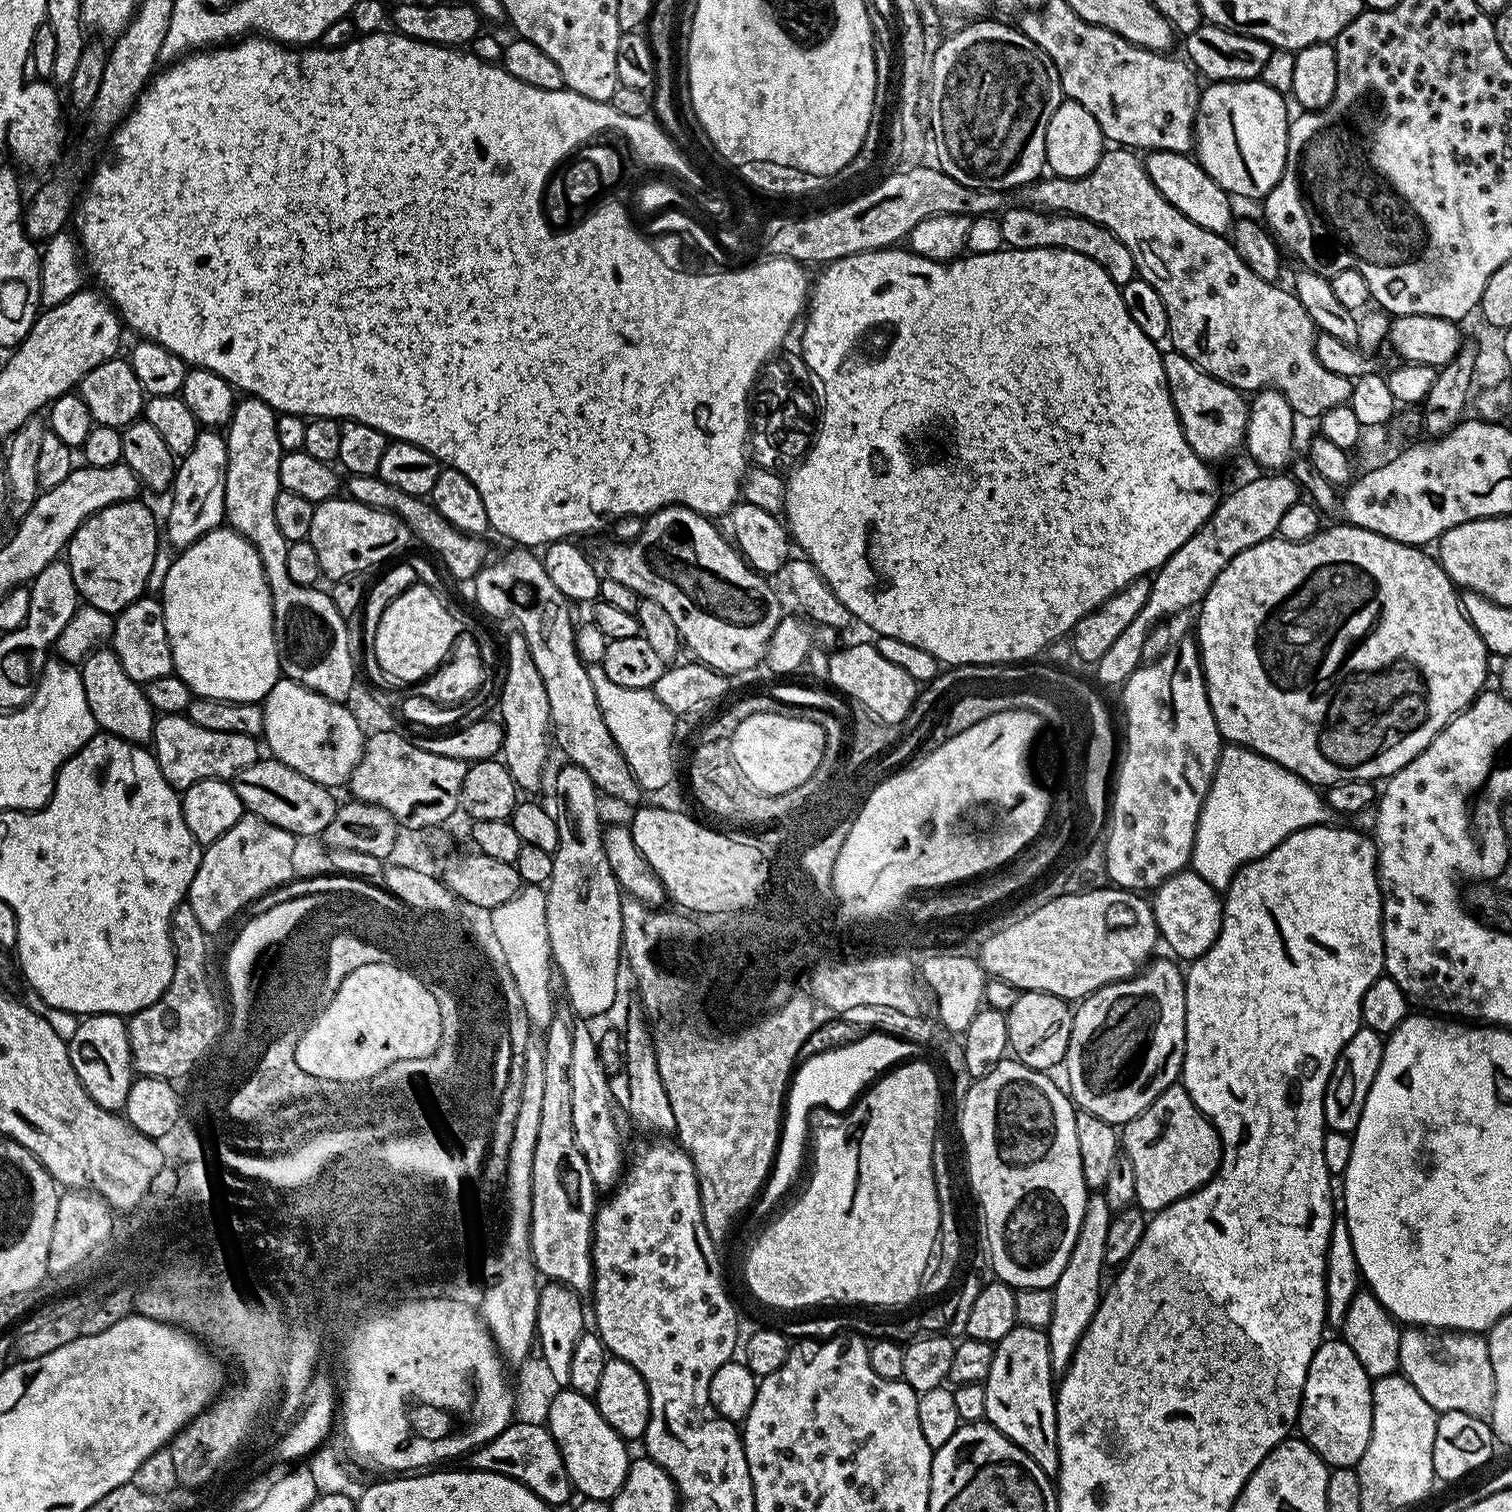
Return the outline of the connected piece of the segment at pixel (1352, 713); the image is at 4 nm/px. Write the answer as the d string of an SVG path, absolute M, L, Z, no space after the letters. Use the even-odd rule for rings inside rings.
M1340 522L1337 528L1327 528L1302 542L1279 538L1263 540L1250 546L1250 550L1242 550L1242 554L1235 556L1226 570L1218 574L1198 608L1200 626L1196 636L1204 667L1204 681L1208 683L1208 701L1220 735L1228 744L1252 748L1313 786L1331 786L1344 780L1383 781L1418 758L1418 754L1434 742L1436 735L1485 691L1490 653L1484 645L1484 637L1474 630L1468 615L1460 607L1457 585L1433 557L1431 560L1424 553L1427 551L1382 534L1374 534L1365 528L1353 528L1347 522Z

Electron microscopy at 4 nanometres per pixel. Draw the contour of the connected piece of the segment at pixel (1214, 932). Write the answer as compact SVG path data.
M1185 870L1171 876L1169 880L1163 880L1153 896L1156 897L1150 900L1152 913L1163 943L1165 940L1184 962L1191 962L1204 955L1218 938L1220 925L1224 922L1221 893L1210 887L1198 873Z

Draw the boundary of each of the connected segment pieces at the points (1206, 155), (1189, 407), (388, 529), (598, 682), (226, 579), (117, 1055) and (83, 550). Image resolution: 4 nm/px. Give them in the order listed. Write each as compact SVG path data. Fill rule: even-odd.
M1225 80L1209 83L1200 93L1200 105L1194 125L1194 156L1201 168L1218 186L1233 197L1245 196L1248 200L1263 201L1274 190L1286 162L1288 121L1290 111L1285 93L1270 90L1264 81Z
M1175 350L1163 353L1166 382L1174 410L1180 419L1186 442L1201 460L1224 460L1237 447L1244 443L1248 404L1245 397L1228 384L1223 384L1208 372L1201 370L1190 358Z
M351 498L340 499L324 500L316 505L314 526L307 539L314 546L322 573L329 581L340 580L346 574L368 572L375 564L383 565L391 561L391 556L402 551L410 541L408 527L399 516L362 506Z
M603 664L588 665L588 673L590 683L594 685L594 698L598 698L598 706L606 718L606 726L610 726L610 734L614 742L618 742L618 750L622 750L622 758L626 758L634 778L645 793L662 791L672 780L672 739L676 736L677 717L670 710L666 710L666 706L662 706L652 689L627 688L610 682L610 678L606 678Z
M221 526L210 530L198 542L194 542L188 548L183 549L173 559L170 570L166 570L166 578L162 589L162 603L164 605L164 617L166 618L166 634L170 638L172 647L172 666L175 675L190 686L190 690L197 696L214 698L215 700L233 700L234 702L250 702L251 704L263 701L268 691L274 687L277 680L281 679L280 655L276 649L276 631L272 621L272 595L266 582L266 574L262 570L262 562L258 558L258 550L242 534L238 534L233 528Z
M105 1012L85 1015L78 1030L74 1030L74 1038L67 1041L67 1046L70 1062L90 1098L108 1112L123 1110L134 1079L127 1023L121 1017Z
M134 499L106 506L102 511L88 517L84 525L69 540L66 559L74 574L76 591L80 593L80 599L85 605L115 614L130 606L130 602L134 602L139 596L145 595L148 579L154 570L154 558L158 547L158 541L156 541L158 520L156 524L151 510L140 503L139 499Z

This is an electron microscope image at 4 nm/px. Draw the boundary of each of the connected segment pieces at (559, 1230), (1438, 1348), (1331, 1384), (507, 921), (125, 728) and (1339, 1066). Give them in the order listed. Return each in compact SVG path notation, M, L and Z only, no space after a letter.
M572 1078L548 1080L548 1092L543 1091L542 1114L539 1119L537 1146L533 1160L533 1209L530 1210L529 1249L537 1273L545 1281L565 1284L577 1294L592 1290L592 1222L598 1207L598 1189L582 1150L576 1145L572 1121Z
M1408 1326L1400 1334L1400 1367L1399 1371L1430 1402L1436 1413L1461 1412L1481 1418L1492 1411L1494 1402L1494 1366L1490 1366L1490 1350L1483 1335L1471 1332L1457 1332L1442 1328L1421 1328Z
M1325 1339L1318 1346L1306 1374L1306 1386L1300 1399L1299 1435L1324 1459L1325 1464L1332 1468L1355 1468L1362 1454L1366 1454L1371 1429L1372 1380L1366 1370L1362 1370L1362 1362L1358 1362L1354 1350L1350 1350L1350 1346L1346 1346L1343 1339Z
M524 886L510 902L492 909L495 937L502 942L506 963L514 976L514 983L521 994L527 1022L540 1030L547 1029L554 1017L552 1011L552 988L548 983L554 980L554 961L548 937L546 906L548 897L540 886Z
M101 646L89 653L79 665L82 686L86 686L86 702L90 702L90 714L94 714L96 727L101 733L129 740L131 744L147 745L158 719L146 698L143 687L134 682L122 670L116 653L111 647Z
M1361 1026L1354 1038L1342 1046L1324 1091L1324 1122L1331 1131L1355 1133L1362 1118L1362 1106L1366 1106L1366 1094L1370 1094L1370 1086L1374 1086L1374 1078L1382 1062L1384 1042L1385 1037L1381 1033Z

